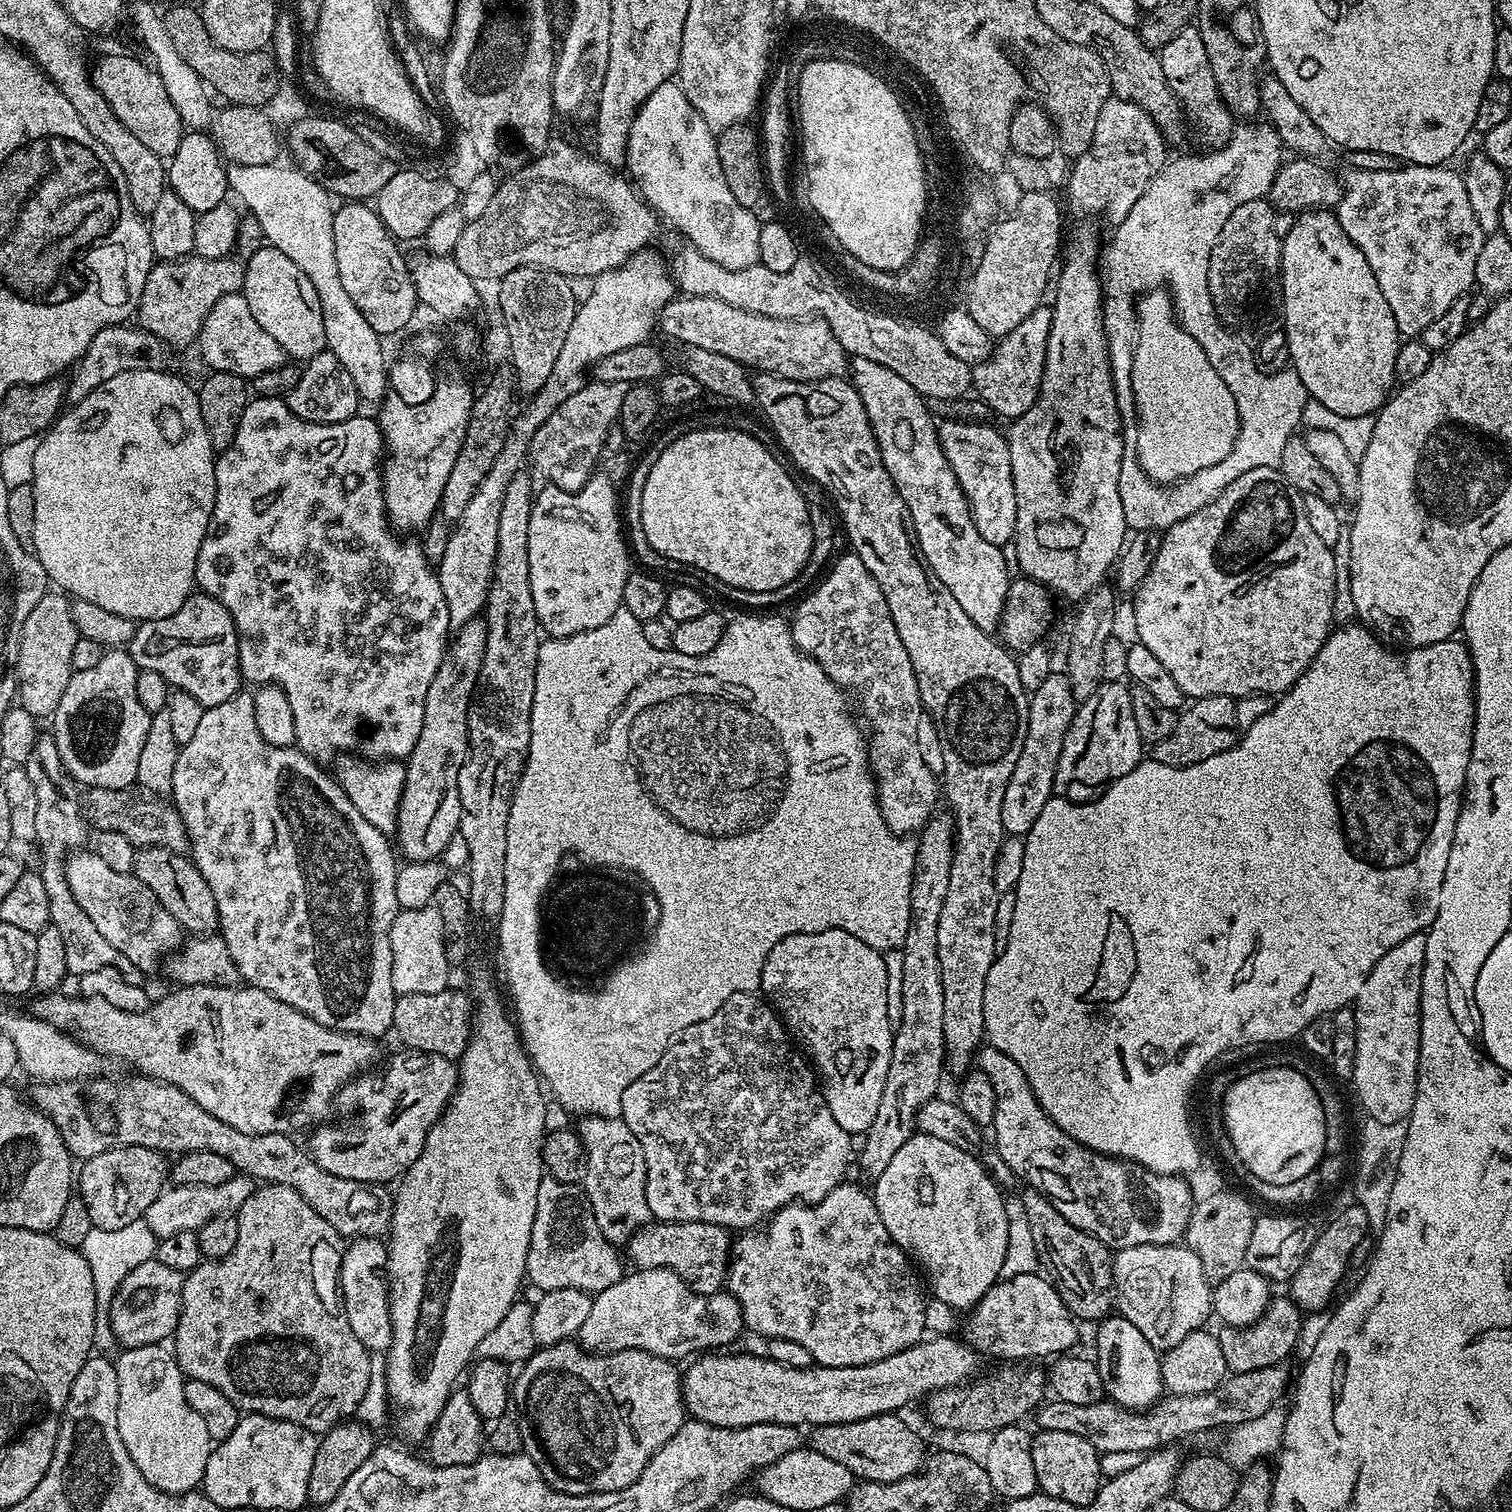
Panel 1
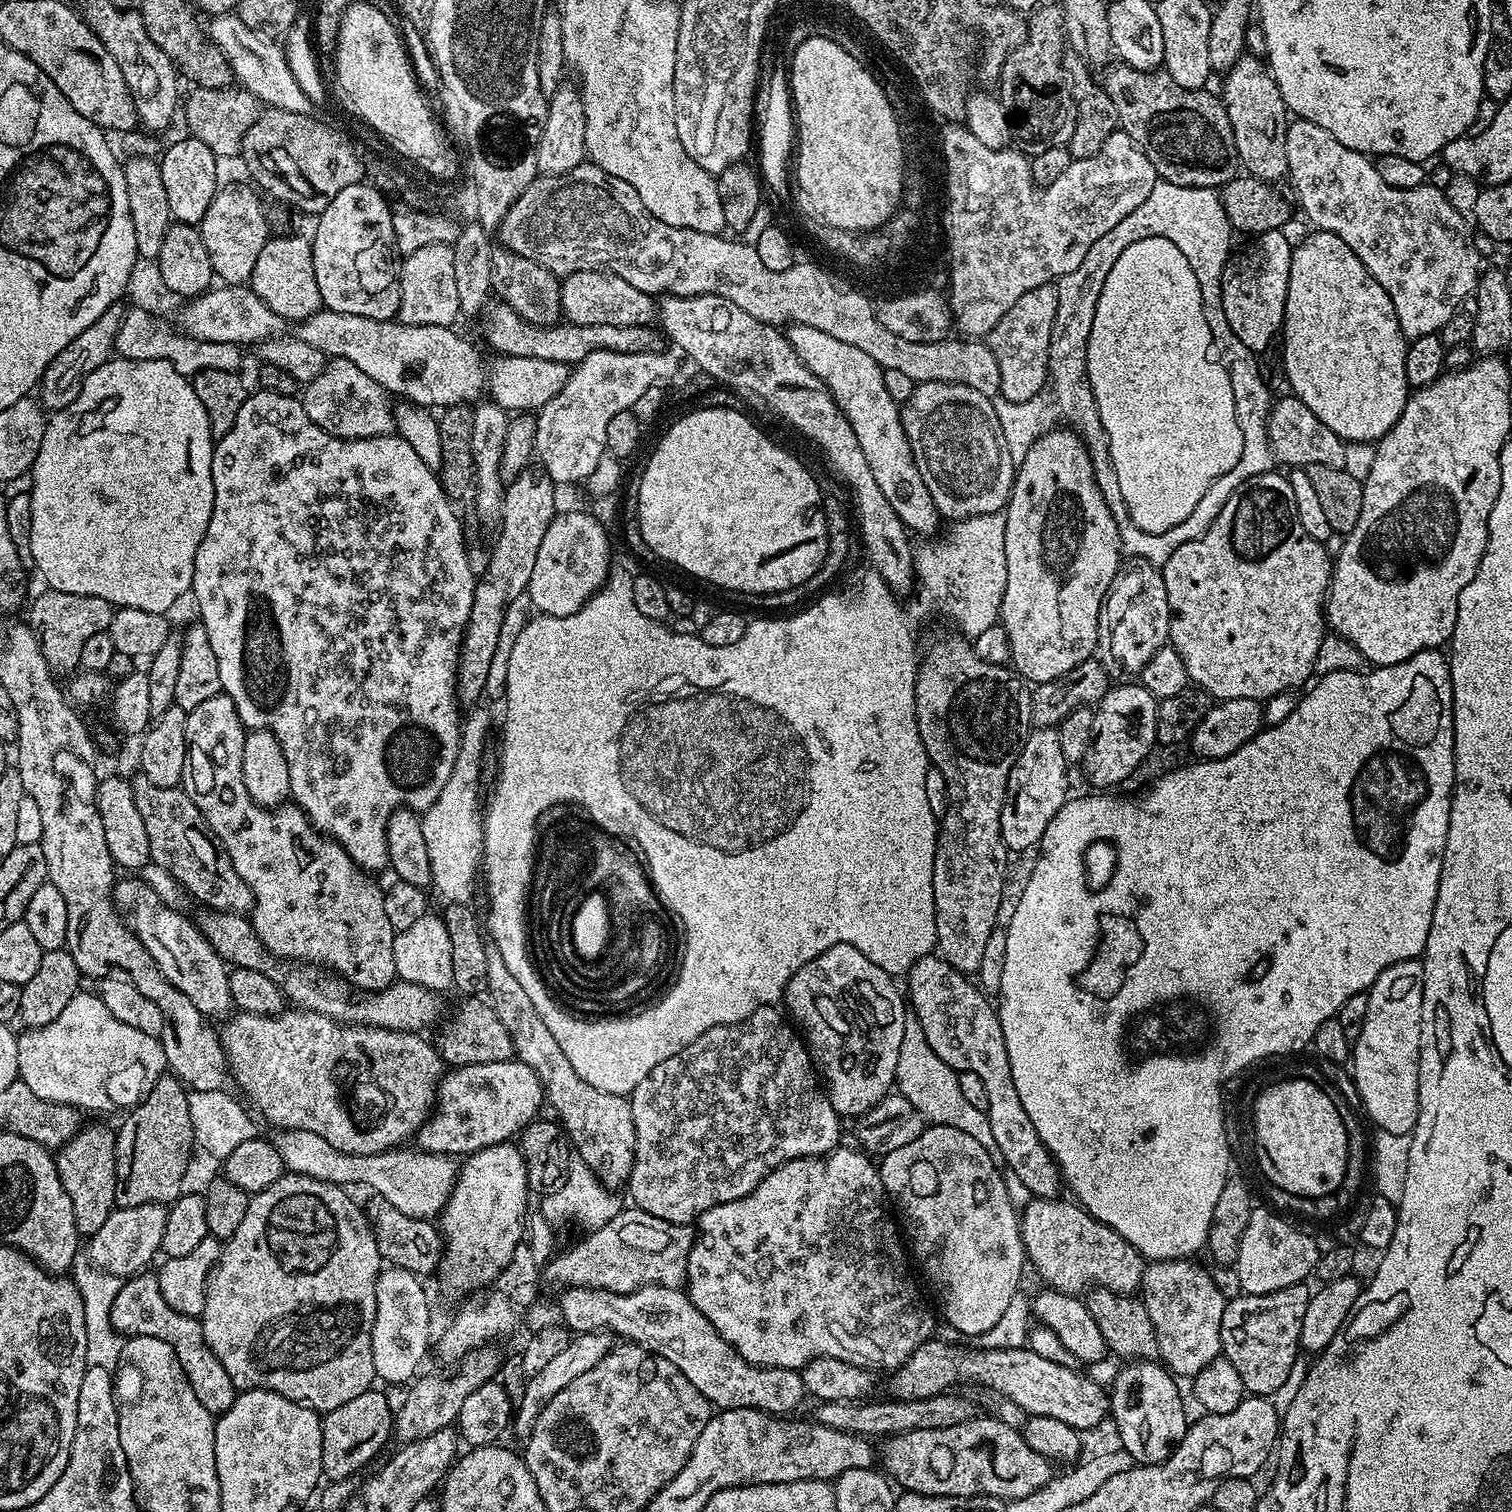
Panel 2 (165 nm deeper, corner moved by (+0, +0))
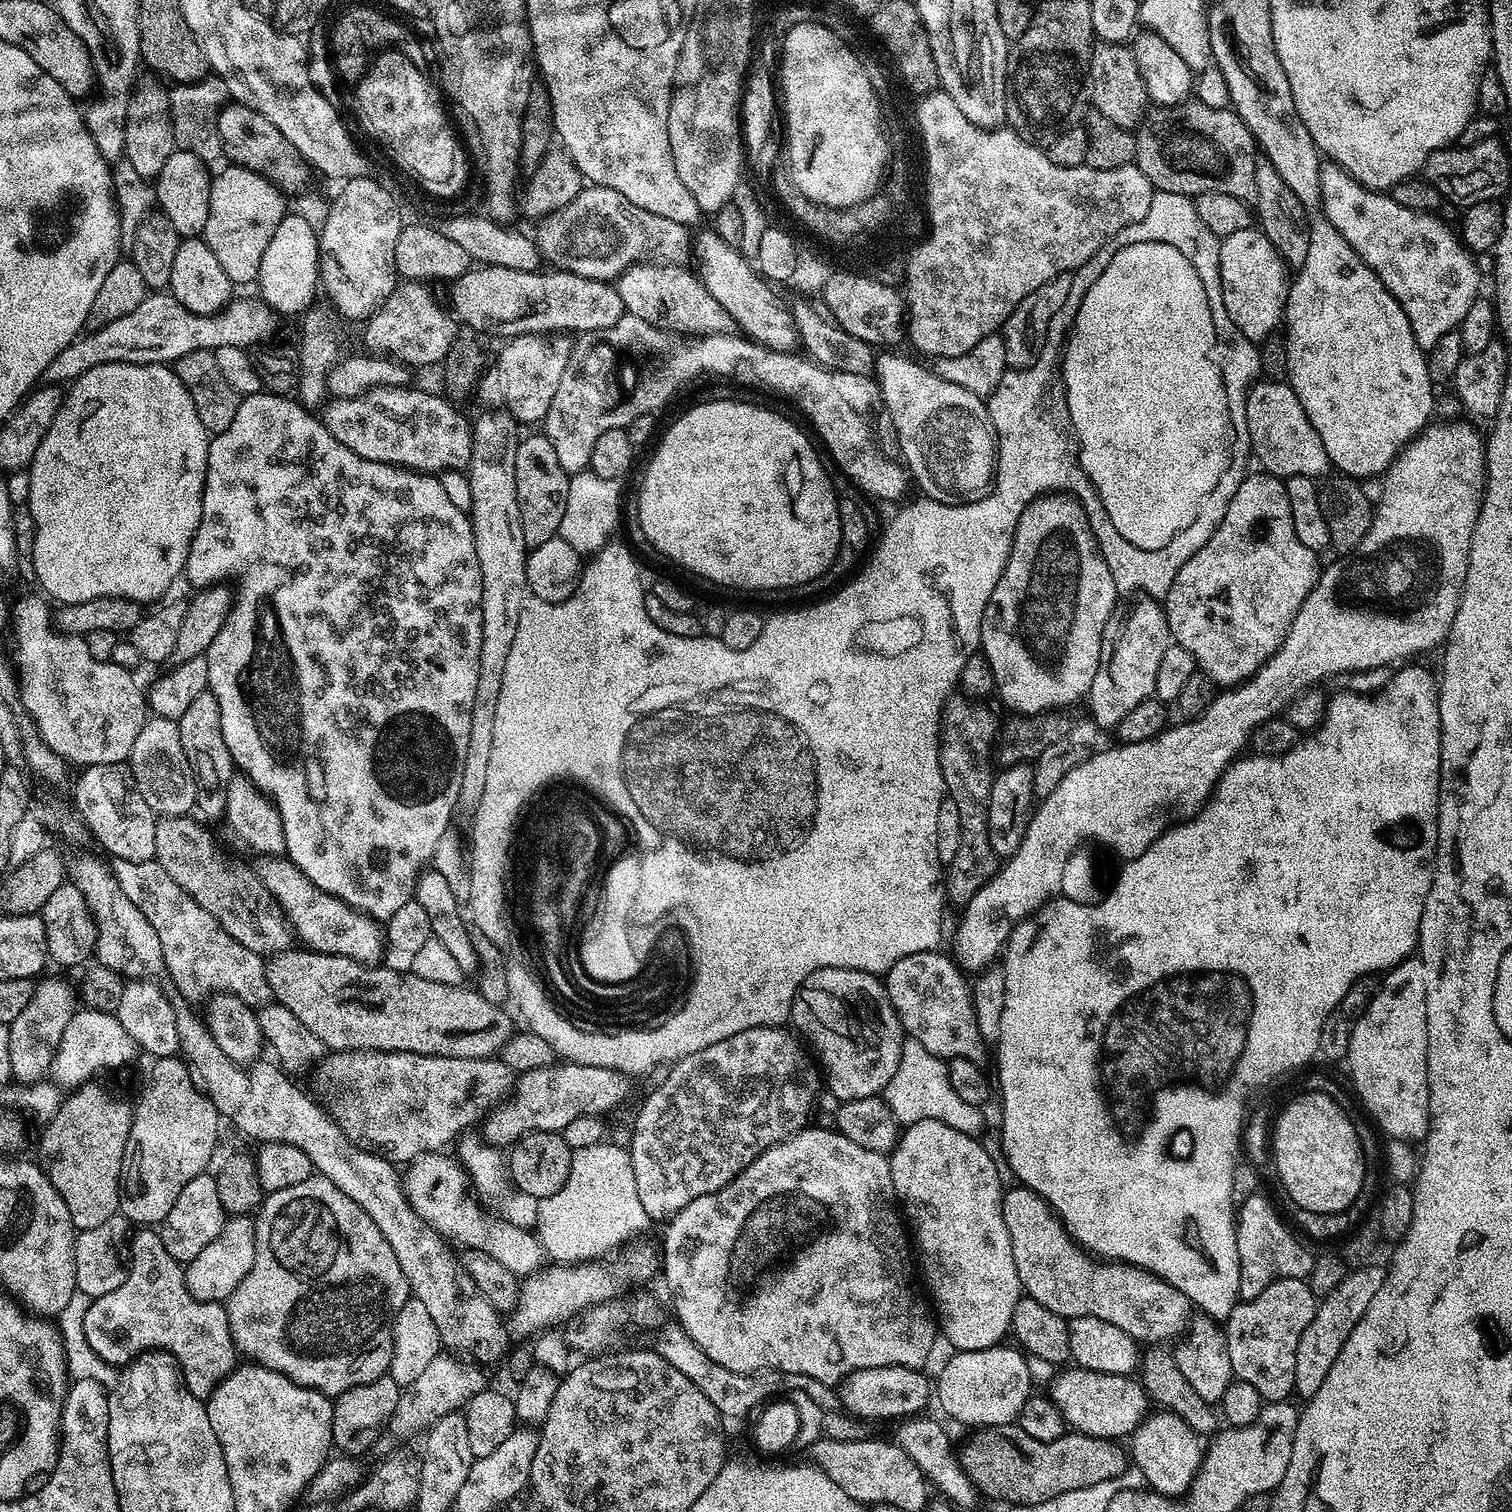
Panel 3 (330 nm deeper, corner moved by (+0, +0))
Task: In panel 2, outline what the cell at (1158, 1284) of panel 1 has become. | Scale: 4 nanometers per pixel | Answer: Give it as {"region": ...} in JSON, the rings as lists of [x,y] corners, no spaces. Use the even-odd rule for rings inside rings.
{"region":[[[1192,1258],[1183,1260],[1157,1260],[1149,1263],[1144,1269],[1144,1277],[1139,1291],[1144,1292],[1142,1303],[1150,1314],[1150,1322],[1154,1334],[1158,1338],[1159,1359],[1163,1361],[1169,1372],[1177,1377],[1195,1378],[1209,1362],[1221,1355],[1220,1331],[1222,1330],[1222,1314],[1226,1303],[1225,1293],[1216,1285],[1213,1273],[1207,1272]]]}

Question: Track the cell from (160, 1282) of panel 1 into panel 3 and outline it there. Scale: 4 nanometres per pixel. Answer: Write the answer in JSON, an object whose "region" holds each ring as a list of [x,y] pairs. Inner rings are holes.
{"region":[[[229,1215],[224,1221],[222,1234],[214,1238],[194,1259],[187,1261],[184,1269],[186,1284],[194,1298],[214,1302],[226,1302],[234,1290],[238,1290],[238,1282],[250,1274],[250,1266],[254,1266],[254,1242],[256,1241],[256,1222],[251,1215]]]}

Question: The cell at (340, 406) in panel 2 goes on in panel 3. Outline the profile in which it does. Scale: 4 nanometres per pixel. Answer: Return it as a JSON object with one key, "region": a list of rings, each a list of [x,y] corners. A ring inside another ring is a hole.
{"region":[[[412,387],[372,388],[358,398],[333,399],[332,405],[329,403],[323,409],[324,425],[342,446],[370,462],[393,464],[396,468],[411,468],[425,474],[467,469],[472,458],[473,425],[469,418],[452,405],[455,403],[451,399]]]}

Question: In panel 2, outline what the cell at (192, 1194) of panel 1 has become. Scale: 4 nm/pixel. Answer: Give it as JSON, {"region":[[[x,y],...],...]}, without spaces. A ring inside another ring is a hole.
{"region":[[[143,1203],[142,1206],[113,1209],[102,1229],[89,1239],[89,1259],[96,1267],[114,1276],[130,1278],[137,1275],[148,1266],[154,1254],[159,1253],[167,1225],[165,1205]]]}

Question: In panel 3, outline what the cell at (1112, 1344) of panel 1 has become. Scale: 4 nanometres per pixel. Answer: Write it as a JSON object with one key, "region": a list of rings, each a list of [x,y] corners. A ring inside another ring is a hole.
{"region":[[[1167,1410],[1155,1411],[1132,1433],[1130,1443],[1131,1463],[1138,1470],[1142,1470],[1144,1483],[1151,1491],[1180,1498],[1191,1489],[1196,1473],[1200,1471],[1205,1449],[1202,1447],[1201,1437],[1194,1430],[1190,1430],[1190,1426],[1182,1422],[1182,1418]]]}

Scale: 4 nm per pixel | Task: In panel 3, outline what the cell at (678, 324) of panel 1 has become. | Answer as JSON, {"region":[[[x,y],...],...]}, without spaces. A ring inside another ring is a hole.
{"region":[[[493,264],[469,267],[457,280],[451,281],[451,315],[473,333],[504,336],[500,338],[606,330],[625,316],[615,283],[591,280],[563,270],[550,271],[523,272]]]}

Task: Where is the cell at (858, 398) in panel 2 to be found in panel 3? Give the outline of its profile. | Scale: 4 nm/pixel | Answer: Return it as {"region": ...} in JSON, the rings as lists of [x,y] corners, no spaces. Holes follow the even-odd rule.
{"region":[[[707,230],[691,237],[690,256],[694,264],[696,260],[694,268],[706,290],[718,298],[718,306],[730,314],[733,325],[747,339],[775,352],[790,352],[797,347],[798,339],[789,301],[784,301],[772,289],[775,287],[760,275],[753,261],[739,248],[728,246],[716,231]]]}

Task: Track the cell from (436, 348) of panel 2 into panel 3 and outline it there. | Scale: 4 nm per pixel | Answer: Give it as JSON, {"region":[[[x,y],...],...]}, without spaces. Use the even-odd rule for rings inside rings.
{"region":[[[149,294],[142,306],[130,310],[130,314],[101,328],[85,331],[72,340],[70,346],[66,346],[66,350],[62,350],[62,354],[58,354],[58,358],[54,358],[46,370],[42,370],[39,383],[44,386],[64,386],[94,366],[103,364],[168,366],[182,358],[182,354],[190,354],[190,350],[215,350],[222,346],[251,349],[268,324],[269,313],[263,307],[260,308],[255,308],[248,300],[236,298],[223,311],[213,316],[203,316],[186,310],[186,306],[182,306],[182,302],[170,294]]]}

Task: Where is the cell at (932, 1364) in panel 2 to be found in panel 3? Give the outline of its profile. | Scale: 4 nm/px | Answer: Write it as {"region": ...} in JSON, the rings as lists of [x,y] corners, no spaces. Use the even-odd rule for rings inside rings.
{"region":[[[1068,1366],[1061,1372],[1064,1373],[1061,1376],[1059,1373],[1050,1386],[1050,1398],[1063,1414],[1069,1429],[1116,1442],[1121,1439],[1119,1436],[1131,1437],[1136,1428],[1148,1420],[1150,1397],[1139,1379],[1102,1374],[1098,1370],[1086,1370],[1079,1366]]]}

